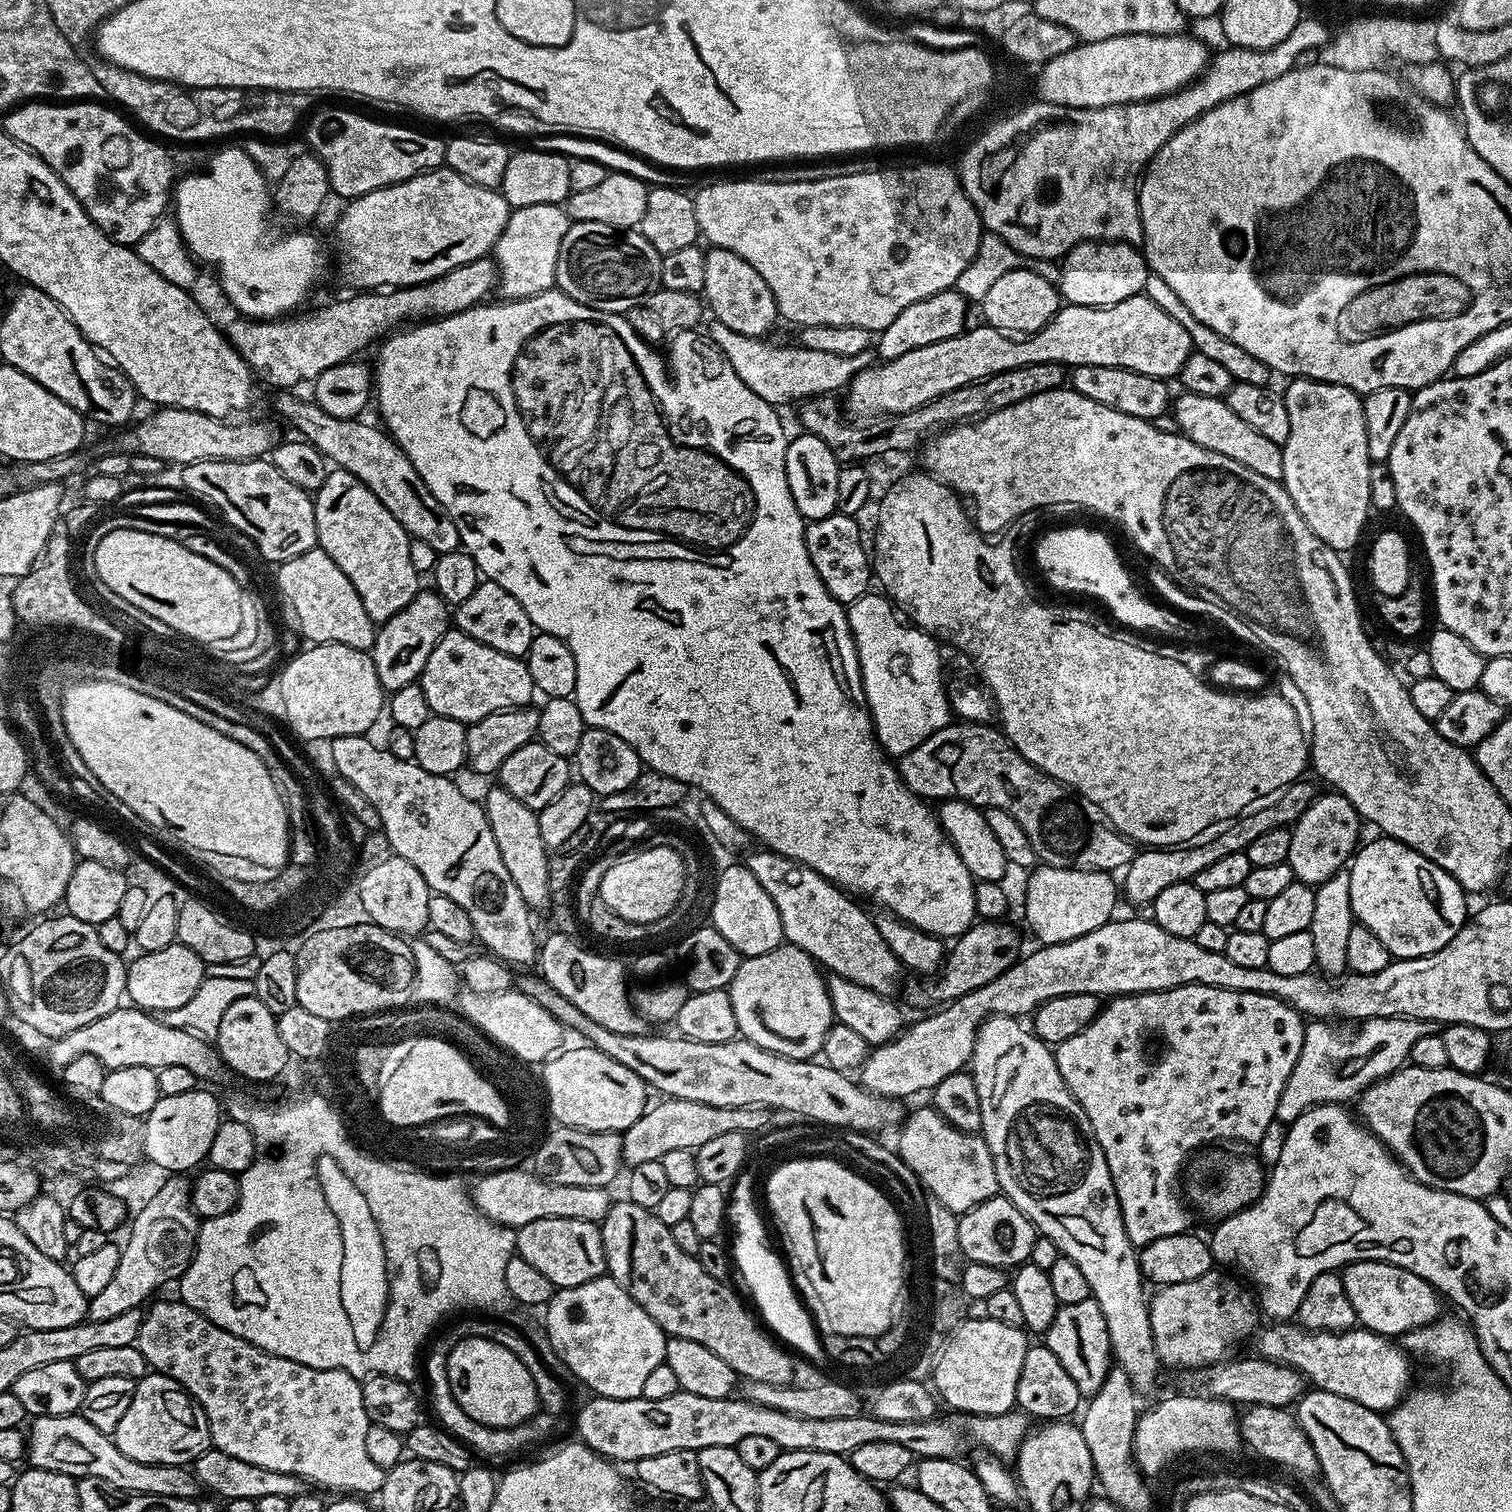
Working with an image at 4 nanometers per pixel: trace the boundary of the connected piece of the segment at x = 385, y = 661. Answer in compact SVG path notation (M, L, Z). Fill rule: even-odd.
M421 590L394 618L379 625L370 649L372 665L385 693L400 692L419 681L434 646L450 631L450 605L434 590Z

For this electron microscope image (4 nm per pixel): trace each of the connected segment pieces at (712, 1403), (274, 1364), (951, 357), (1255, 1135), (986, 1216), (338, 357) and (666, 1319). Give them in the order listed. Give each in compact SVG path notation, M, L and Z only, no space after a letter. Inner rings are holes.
M678 1391L661 1400L615 1400L593 1395L576 1416L579 1439L602 1457L613 1462L635 1462L650 1454L666 1454L666 1450L700 1452L706 1446L734 1448L742 1438L759 1434L778 1442L785 1452L821 1452L847 1457L858 1446L869 1442L898 1442L916 1458L963 1457L963 1452L980 1448L981 1453L1005 1462L1015 1461L1022 1442L1030 1431L1028 1413L1013 1410L1006 1414L970 1414L953 1411L930 1420L886 1422L871 1414L850 1418L798 1418L782 1410L752 1404L743 1398L701 1398L699 1394ZM941 1419L941 1420L940 1420ZM1029 1423L1029 1424L1028 1424Z
M157 1299L144 1312L144 1320L140 1323L140 1332L136 1335L136 1349L142 1354L142 1358L146 1358L152 1372L160 1372L164 1376L174 1378L174 1382L182 1385L185 1392L199 1404L200 1409L206 1414L211 1447L222 1450L226 1454L234 1454L234 1458L242 1458L242 1462L262 1466L266 1470L279 1470L284 1474L294 1474L309 1485L317 1484L317 1486L312 1485L317 1489L333 1488L336 1494L379 1493L380 1489L376 1484L379 1484L380 1487L384 1485L380 1481L380 1473L385 1469L374 1466L374 1458L370 1458L370 1454L366 1454L366 1434L370 1427L370 1421L366 1414L366 1406L362 1402L362 1384L357 1377L346 1374L337 1368L315 1368L314 1366L306 1366L302 1362L294 1362L290 1358L275 1356L242 1338L238 1338L238 1334L230 1334L230 1330L222 1330L222 1326L214 1326L214 1322L210 1322L201 1312L194 1310L189 1304L185 1304L179 1299L159 1300Z
M1143 294L1109 308L1065 303L1042 330L1027 338L1017 338L999 328L983 327L969 327L954 338L946 338L946 342L918 346L918 350L902 354L902 358L876 362L861 369L846 387L847 411L856 418L906 414L942 394L950 394L950 390L958 390L958 386L985 380L1002 370L1018 370L1018 366L1030 366L1034 362L1058 362L1072 368L1129 368L1138 374L1168 380L1179 377L1186 358L1194 351L1185 328Z
M1187 984L1161 992L1138 992L1135 996L1117 996L1109 999L1101 1007L1094 1022L1086 1026L1086 1030L1074 1034L1074 1038L1066 1038L1066 1042L1055 1045L1058 1070L1066 1086L1082 1106L1082 1110L1086 1110L1086 1118L1090 1118L1094 1138L1098 1138L1098 1146L1102 1146L1102 1154L1106 1154L1106 1166L1110 1166L1110 1178L1118 1194L1122 1222L1133 1246L1143 1246L1158 1238L1170 1238L1170 1234L1189 1231L1188 1223L1191 1222L1193 1213L1182 1195L1182 1173L1193 1153L1203 1149L1200 1148L1203 1144L1208 1144L1211 1140L1241 1140L1244 1144L1256 1144L1267 1134L1268 1127L1276 1120L1278 1098L1282 1098L1282 1086L1286 1086L1286 1078L1290 1078L1290 1070L1294 1070L1294 1062L1298 1062L1298 1054L1302 1054L1305 1023L1305 1017L1295 1012L1286 1002L1270 994L1250 994L1238 990L1222 990L1214 986Z
M1003 1194L992 1196L986 1202L974 1206L968 1212L960 1216L958 1222L958 1242L962 1245L962 1254L969 1264L985 1264L986 1266L998 1266L1005 1270L1015 1270L1021 1264L1027 1264L1032 1259L1032 1247L1038 1238L1036 1227L1014 1206L1014 1202Z
M486 255L425 284L391 290L364 290L345 300L336 300L325 308L316 308L305 316L235 318L226 327L226 335L257 381L265 380L272 390L292 390L297 387L295 384L304 384L307 380L308 383L314 382L318 374L330 370L330 366L359 357L363 348L383 341L409 322L434 320L470 310L485 303L488 294L495 293L497 288L496 262L491 255Z
M620 1198L599 1225L607 1275L618 1282L669 1337L690 1338L690 1342L706 1346L706 1350L718 1354L718 1358L745 1381L768 1382L774 1386L793 1383L792 1360L783 1352L784 1348L760 1329L759 1322L748 1313L731 1283L723 1284L718 1278L710 1278L696 1257L676 1245L671 1228L658 1222L653 1209Z

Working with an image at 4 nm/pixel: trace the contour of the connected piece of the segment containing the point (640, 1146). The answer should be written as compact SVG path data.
M664 1098L661 1101L661 1104L653 1103L642 1114L642 1118L634 1122L634 1126L630 1126L622 1133L625 1165L661 1160L670 1150L695 1150L702 1146L702 1142L710 1142L710 1138L718 1138L722 1134L735 1132L751 1134L758 1131L763 1126L764 1119L770 1116L769 1109L766 1108L723 1108L671 1098Z

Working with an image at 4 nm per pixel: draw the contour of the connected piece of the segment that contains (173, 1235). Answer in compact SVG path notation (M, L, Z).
M172 1174L147 1207L133 1215L128 1226L130 1234L121 1247L117 1273L101 1292L89 1299L87 1319L106 1322L106 1318L115 1318L118 1314L126 1314L126 1310L147 1305L157 1295L155 1292L159 1288L164 1288L171 1280L173 1283L183 1276L196 1251L199 1225L200 1218L191 1207L191 1181L185 1175Z

